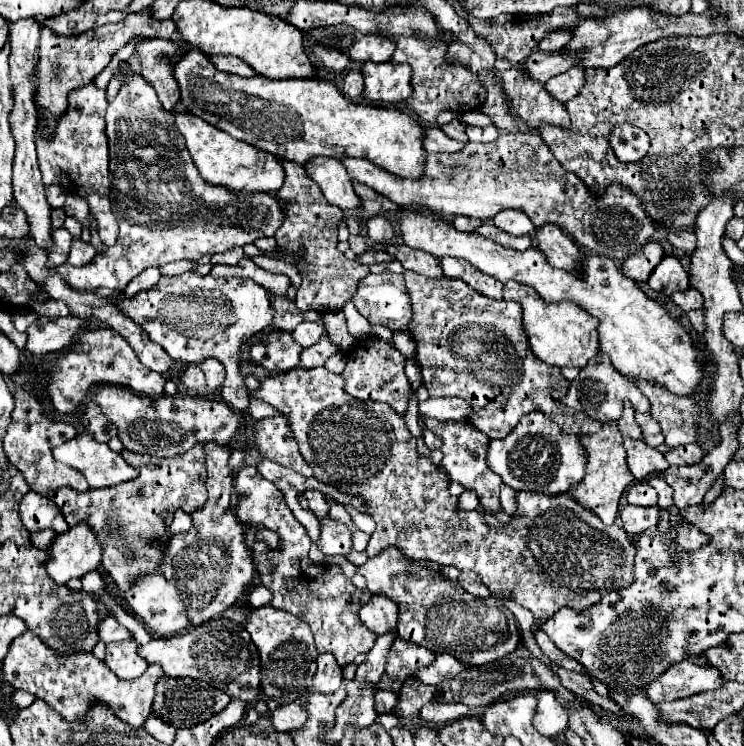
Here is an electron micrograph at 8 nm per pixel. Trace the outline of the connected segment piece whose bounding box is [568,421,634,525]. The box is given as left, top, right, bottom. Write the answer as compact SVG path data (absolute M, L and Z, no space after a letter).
M616 421L614 423L602 423L600 433L596 435L580 435L582 447L588 451L588 463L586 463L586 475L582 477L580 485L574 485L568 493L582 503L586 509L594 511L606 525L612 525L618 513L618 503L628 485L632 485L634 475L630 473L626 465L626 451L622 445L622 435L618 431Z

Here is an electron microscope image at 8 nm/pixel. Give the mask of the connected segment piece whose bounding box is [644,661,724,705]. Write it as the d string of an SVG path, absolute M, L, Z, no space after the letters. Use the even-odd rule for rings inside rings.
M682 661L666 669L666 673L658 675L654 681L644 685L646 695L654 705L662 701L674 701L692 697L710 689L718 689L722 685L722 675L714 667L698 667L690 661Z

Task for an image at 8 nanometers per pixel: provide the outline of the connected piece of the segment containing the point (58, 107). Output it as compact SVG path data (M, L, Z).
M140 11L140 13L130 13L125 21L106 24L90 31L84 31L80 35L58 35L50 27L42 27L42 37L40 37L40 61L38 61L38 75L40 75L40 85L38 85L38 97L36 103L42 105L42 113L46 113L48 123L54 125L54 121L66 111L66 95L72 89L78 89L86 83L90 83L112 59L112 55L124 47L132 37L144 35L144 37L162 37L170 39L174 33L176 25L172 19L166 21L154 21L150 17L150 11Z

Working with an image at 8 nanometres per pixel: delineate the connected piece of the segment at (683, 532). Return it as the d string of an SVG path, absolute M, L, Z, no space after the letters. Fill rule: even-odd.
M676 505L670 509L670 525L676 531L676 543L686 551L700 549L702 545L706 545L706 541L710 541L710 537L700 533L698 527L684 521L684 517L680 515L680 509Z

